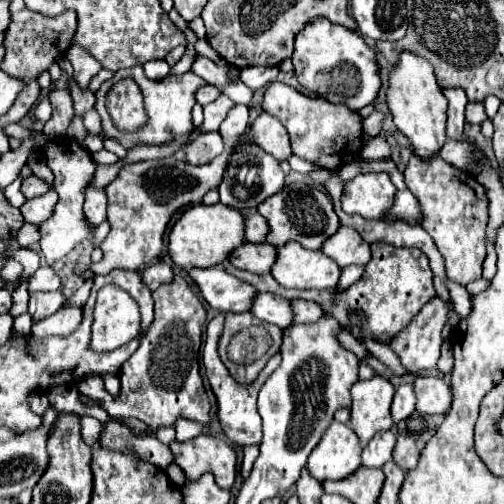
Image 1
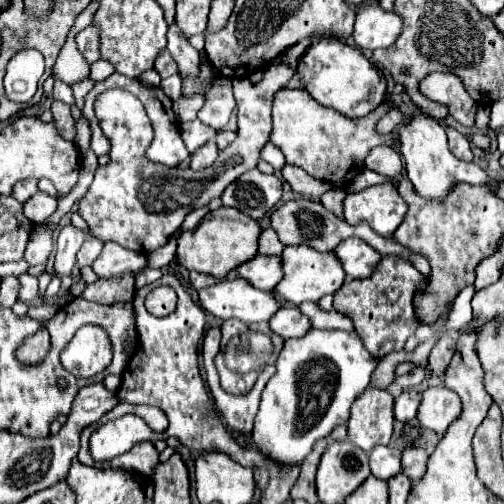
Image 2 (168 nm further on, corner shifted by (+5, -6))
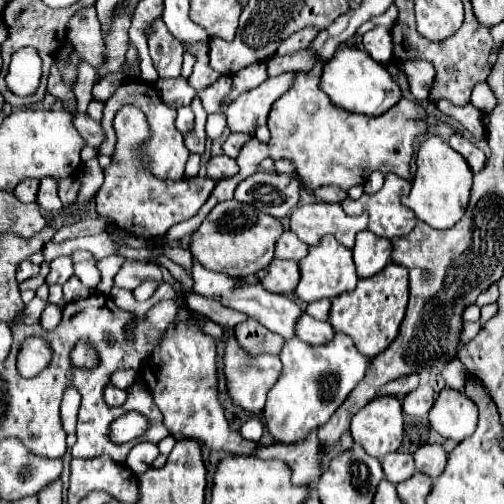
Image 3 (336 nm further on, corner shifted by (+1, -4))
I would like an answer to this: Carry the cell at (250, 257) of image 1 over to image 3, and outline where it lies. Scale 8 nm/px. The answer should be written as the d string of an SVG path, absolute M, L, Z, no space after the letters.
M274 258L266 270L258 272L262 286L274 294L294 294L300 282L298 262L294 260L278 260Z

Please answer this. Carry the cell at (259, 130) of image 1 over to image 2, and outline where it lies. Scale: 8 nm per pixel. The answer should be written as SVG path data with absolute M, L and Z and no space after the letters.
M272 64L270 68L264 70L264 78L258 84L252 84L248 78L232 80L232 90L234 90L236 106L238 106L238 136L228 148L218 152L218 160L214 162L212 168L206 168L206 170L200 170L200 172L194 172L190 168L188 170L168 168L168 166L154 164L154 162L146 160L144 152L146 152L146 146L152 142L154 132L152 132L150 120L148 120L148 116L142 108L142 102L134 94L126 92L124 88L110 88L106 92L102 92L102 96L98 96L98 100L94 104L94 110L96 110L96 116L100 120L100 128L104 130L112 148L110 148L110 164L100 166L96 170L94 182L90 184L86 196L80 202L80 214L86 220L86 224L90 228L90 234L94 238L102 240L102 242L116 242L116 244L120 244L128 250L142 252L142 254L150 254L150 252L162 248L168 242L168 238L182 226L184 216L188 212L192 212L192 210L196 210L204 204L208 204L210 200L218 198L224 192L226 184L234 182L242 172L258 166L260 152L270 142L272 96L274 96L276 90L284 88L294 74L296 74L296 66L288 68L284 64Z

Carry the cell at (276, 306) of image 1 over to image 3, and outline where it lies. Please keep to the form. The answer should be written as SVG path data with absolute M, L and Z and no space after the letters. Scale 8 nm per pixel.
M304 314L298 324L296 324L296 332L298 332L298 338L306 344L312 344L312 346L322 346L326 344L330 338L334 338L334 328L328 324L328 322L320 322L320 320L314 320L312 316Z

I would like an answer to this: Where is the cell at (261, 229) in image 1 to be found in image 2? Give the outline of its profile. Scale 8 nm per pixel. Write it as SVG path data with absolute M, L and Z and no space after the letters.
M266 228L262 230L262 236L258 238L258 252L260 254L276 254L280 256L282 254L282 242L278 240L276 232L272 228Z

